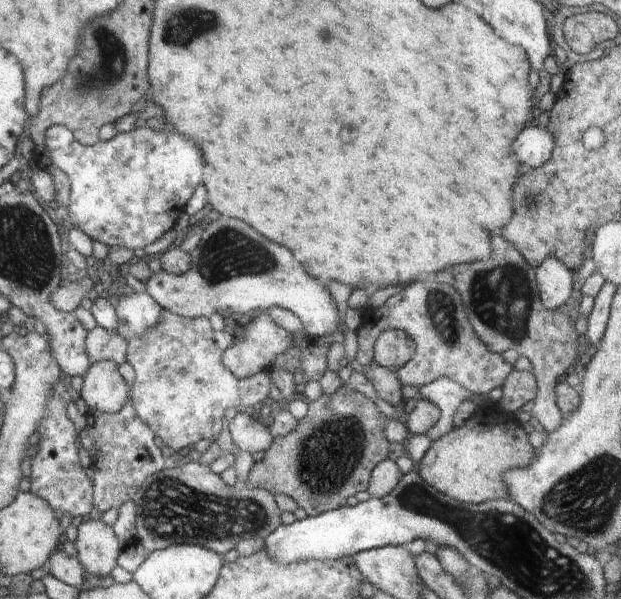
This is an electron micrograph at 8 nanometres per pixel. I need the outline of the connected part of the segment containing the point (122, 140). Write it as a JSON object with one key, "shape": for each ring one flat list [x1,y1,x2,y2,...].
{"shape":[[138,123,133,131,119,132,113,139,92,146,85,146,62,124,53,124,45,135,42,148,70,179,67,224,111,248,119,246,134,251,137,248,145,249,146,245,157,241,175,225,187,199,193,195,201,181,203,161,195,145,173,131,165,135,161,131,152,130,146,123]]}

